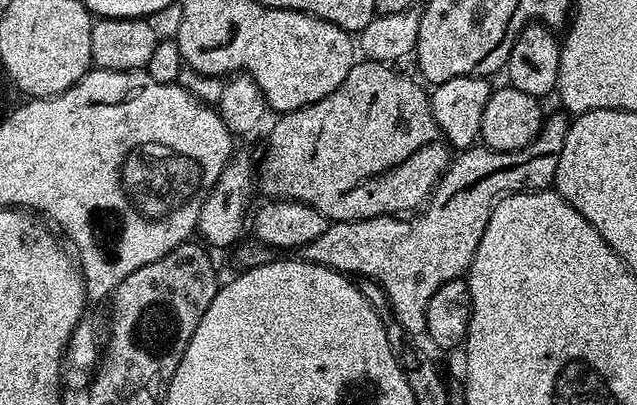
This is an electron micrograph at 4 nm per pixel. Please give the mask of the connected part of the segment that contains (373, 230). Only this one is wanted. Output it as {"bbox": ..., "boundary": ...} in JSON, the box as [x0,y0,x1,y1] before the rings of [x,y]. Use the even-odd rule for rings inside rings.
{"bbox":[299,112,570,335],"boundary":[[[556,112],[544,118],[539,135],[527,147],[510,153],[496,153],[488,147],[470,147],[458,152],[452,158],[449,169],[434,186],[423,211],[409,216],[363,218],[358,221],[334,221],[326,224],[319,239],[311,239],[309,245],[299,250],[300,260],[314,261],[316,265],[325,265],[339,273],[374,281],[387,295],[389,306],[406,335],[424,334],[427,303],[431,303],[431,295],[435,295],[435,291],[439,291],[443,283],[451,283],[468,274],[469,264],[473,262],[479,239],[483,239],[483,231],[487,227],[487,219],[491,219],[493,208],[512,193],[548,189],[554,184],[559,155],[563,151],[563,139],[567,139],[570,123],[570,118],[564,112]]]}

